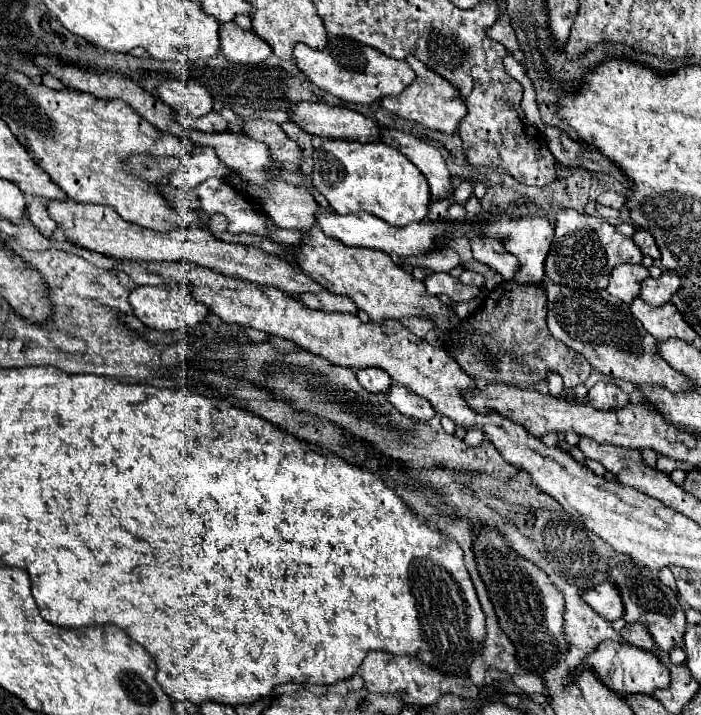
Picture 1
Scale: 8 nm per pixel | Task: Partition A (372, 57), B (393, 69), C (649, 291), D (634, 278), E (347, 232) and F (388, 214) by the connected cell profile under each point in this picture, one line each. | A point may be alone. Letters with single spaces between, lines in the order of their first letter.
A B
C
D
E
F

